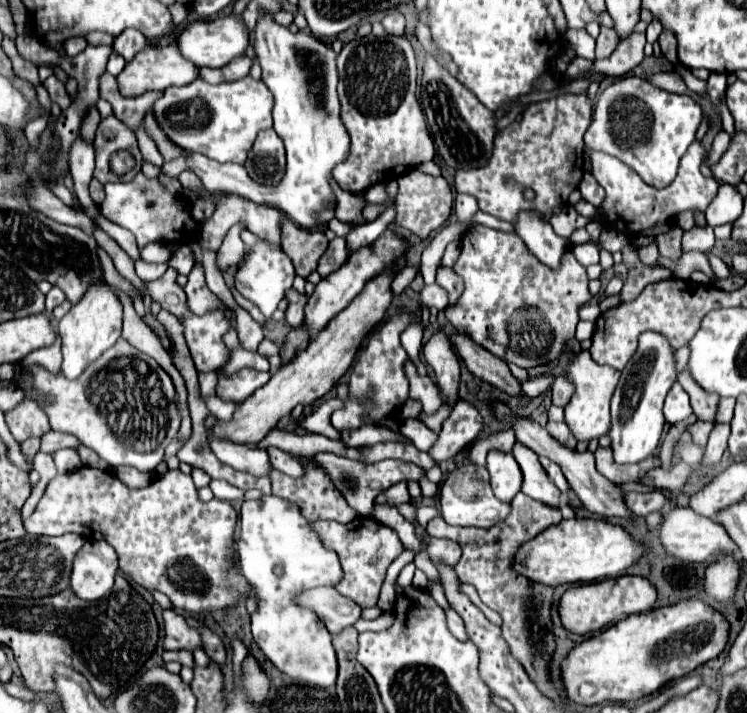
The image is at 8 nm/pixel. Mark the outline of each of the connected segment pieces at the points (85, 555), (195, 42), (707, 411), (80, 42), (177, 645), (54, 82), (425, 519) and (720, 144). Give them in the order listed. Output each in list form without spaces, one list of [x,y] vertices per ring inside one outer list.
[[[86,541],[74,557],[70,589],[78,599],[96,601],[112,589],[116,571],[118,557],[114,547],[106,545],[106,541]]]
[[[224,15],[210,21],[194,21],[190,23],[178,37],[178,47],[182,55],[198,67],[224,67],[232,59],[242,57],[250,45],[250,33],[242,19],[242,15]]]
[[[688,369],[678,375],[678,383],[690,395],[690,403],[692,403],[692,409],[694,409],[694,415],[698,417],[698,421],[714,421],[720,397],[702,393],[702,389],[698,389],[698,385],[694,385],[694,379],[690,377]]]
[[[72,37],[72,39],[68,39],[66,43],[64,43],[64,49],[66,49],[66,53],[70,55],[70,57],[74,57],[74,55],[78,55],[80,51],[84,51],[86,49],[86,39],[84,37]]]
[[[166,609],[162,613],[164,617],[164,649],[196,649],[200,647],[198,631],[186,623],[182,615],[178,615],[172,609]]]
[[[51,76],[47,81],[44,81],[44,87],[46,87],[46,91],[50,93],[50,99],[56,101],[62,109],[70,107],[72,101],[70,101],[70,97],[68,97],[68,93],[66,93],[62,81],[58,81],[55,76]]]
[[[419,504],[419,506],[417,506],[416,519],[424,528],[431,519],[438,516],[441,516],[441,511],[436,506],[426,504]]]
[[[722,131],[722,133],[718,133],[718,135],[715,136],[709,152],[708,167],[711,167],[720,160],[722,154],[728,149],[730,140],[730,136],[726,131]]]

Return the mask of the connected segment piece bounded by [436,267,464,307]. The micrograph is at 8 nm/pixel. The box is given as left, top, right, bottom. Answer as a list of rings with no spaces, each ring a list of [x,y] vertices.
[[[442,267],[442,269],[438,269],[436,283],[438,283],[442,289],[446,289],[446,293],[448,293],[448,303],[450,303],[450,307],[452,307],[452,305],[458,301],[458,297],[462,295],[462,289],[464,289],[462,279],[460,279],[458,275],[454,275],[452,269]]]

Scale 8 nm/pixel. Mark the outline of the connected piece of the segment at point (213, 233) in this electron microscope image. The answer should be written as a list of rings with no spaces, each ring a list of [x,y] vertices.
[[[222,193],[222,199],[220,203],[216,205],[216,211],[210,219],[206,219],[202,225],[200,225],[200,233],[198,233],[198,243],[204,247],[204,249],[210,249],[210,251],[218,251],[228,229],[232,225],[238,225],[242,223],[248,231],[252,231],[254,235],[258,235],[260,239],[266,239],[266,241],[274,241],[276,245],[280,243],[280,229],[278,229],[278,221],[280,221],[280,211],[270,207],[270,205],[258,205],[250,199],[244,199],[240,195],[234,195],[234,193]]]

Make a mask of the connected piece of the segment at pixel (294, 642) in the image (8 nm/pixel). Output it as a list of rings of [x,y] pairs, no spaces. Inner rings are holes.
[[[276,495],[244,501],[240,509],[238,555],[240,573],[258,597],[258,609],[252,613],[252,635],[258,647],[286,675],[314,687],[334,685],[338,663],[332,635],[312,609],[296,603],[296,597],[306,589],[338,585],[344,575],[338,555],[324,547],[298,505]]]

